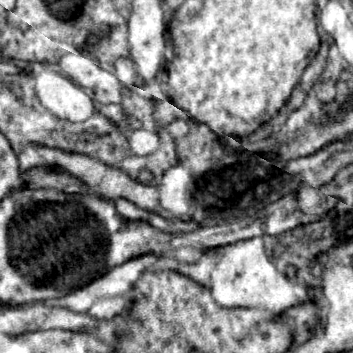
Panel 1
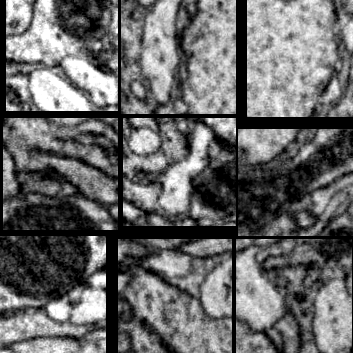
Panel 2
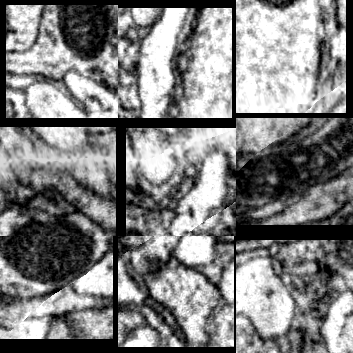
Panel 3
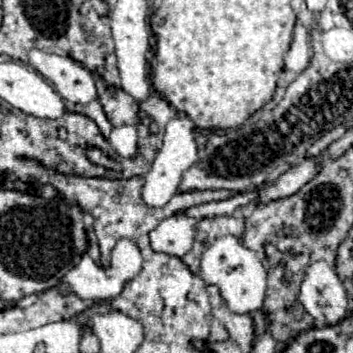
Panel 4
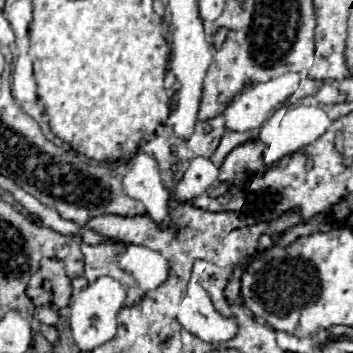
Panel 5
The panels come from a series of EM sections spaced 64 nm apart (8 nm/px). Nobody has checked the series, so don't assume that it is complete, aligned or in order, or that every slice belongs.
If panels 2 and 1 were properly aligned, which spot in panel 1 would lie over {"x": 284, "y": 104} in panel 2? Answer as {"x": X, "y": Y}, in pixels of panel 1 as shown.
{"x": 263, "y": 84}

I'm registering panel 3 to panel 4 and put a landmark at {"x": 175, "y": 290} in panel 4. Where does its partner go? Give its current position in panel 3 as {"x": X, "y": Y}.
{"x": 199, "y": 300}

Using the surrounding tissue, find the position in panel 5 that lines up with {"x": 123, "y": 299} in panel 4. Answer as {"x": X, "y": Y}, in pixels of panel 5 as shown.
{"x": 198, "y": 347}

